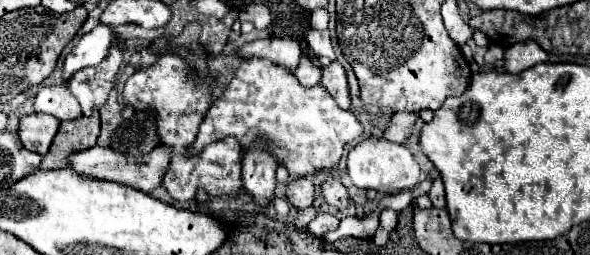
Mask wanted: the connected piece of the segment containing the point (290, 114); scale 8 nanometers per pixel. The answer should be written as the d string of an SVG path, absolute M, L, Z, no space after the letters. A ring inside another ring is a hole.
M249 58L241 62L225 92L211 104L207 116L199 126L197 140L191 144L187 154L197 156L205 146L209 146L211 142L223 140L227 136L237 138L243 150L247 150L251 144L259 140L265 140L271 154L277 158L279 164L283 164L289 170L291 176L307 176L317 172L331 172L339 164L339 158L345 146L363 136L363 124L357 120L353 112L339 108L333 96L323 86L317 84L317 86L305 88L299 84L299 80L291 70L277 66L265 58Z

